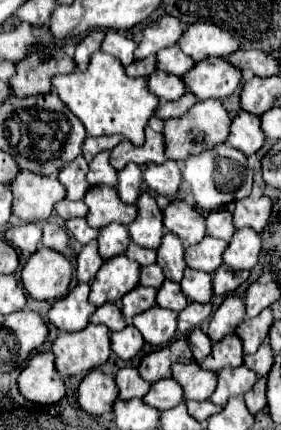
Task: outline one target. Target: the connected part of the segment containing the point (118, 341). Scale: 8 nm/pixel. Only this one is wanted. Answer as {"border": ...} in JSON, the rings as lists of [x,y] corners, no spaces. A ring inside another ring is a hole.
{"border":[[[126,326],[120,332],[112,332],[112,350],[122,360],[132,360],[144,346],[144,338],[140,338],[140,332],[134,326]]]}

